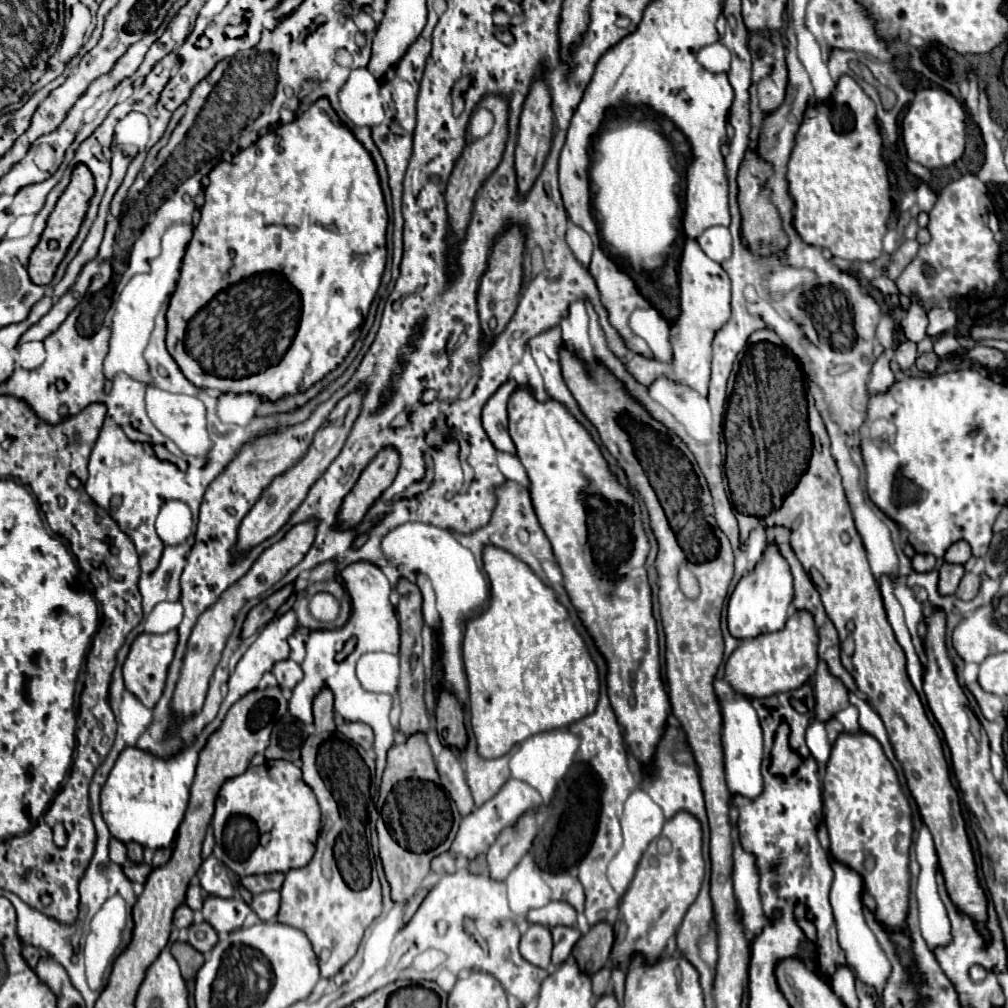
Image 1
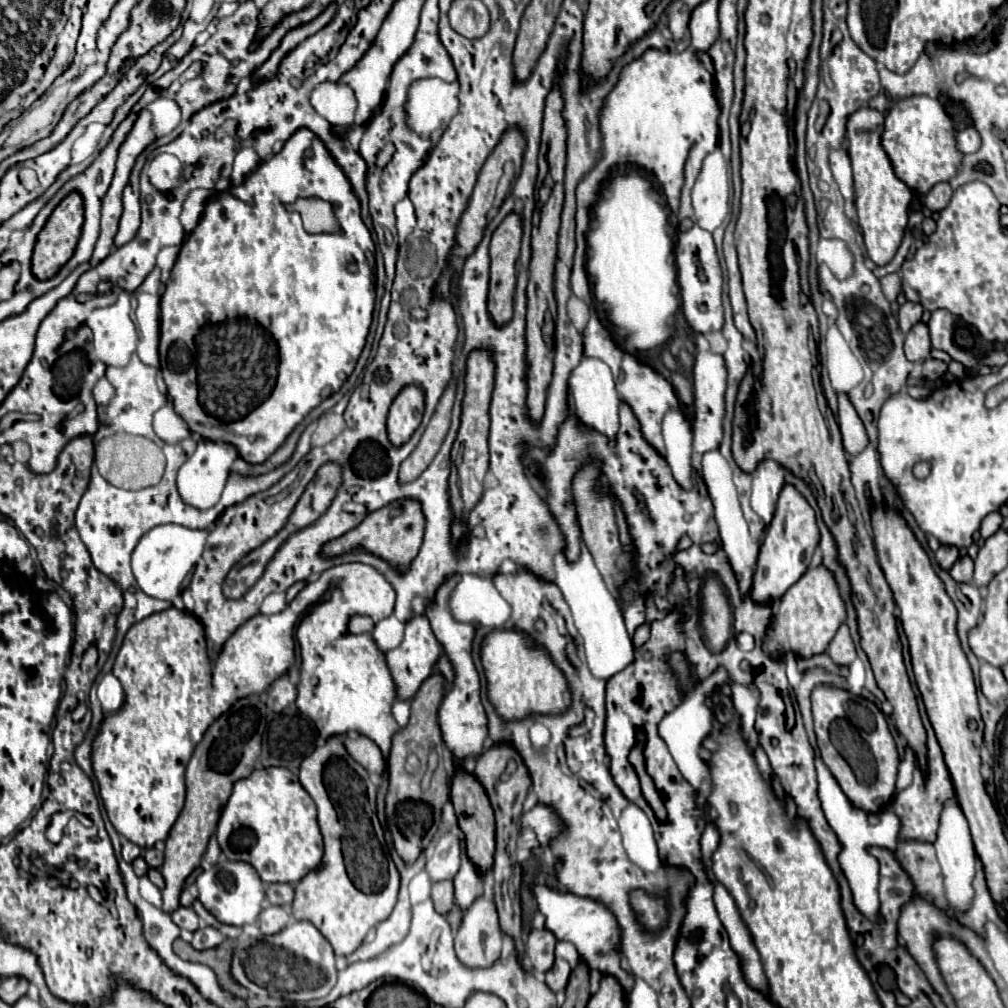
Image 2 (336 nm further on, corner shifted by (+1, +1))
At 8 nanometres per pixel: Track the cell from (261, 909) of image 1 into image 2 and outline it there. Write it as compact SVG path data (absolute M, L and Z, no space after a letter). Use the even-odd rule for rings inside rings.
M267 906L263 908L261 916L259 916L259 926L261 926L261 932L263 934L277 934L281 932L291 920L291 914L287 908L283 906Z

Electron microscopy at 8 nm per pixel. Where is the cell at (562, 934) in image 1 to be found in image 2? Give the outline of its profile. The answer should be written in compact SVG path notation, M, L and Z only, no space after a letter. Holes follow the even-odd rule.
M557 958L555 964L553 964L553 968L545 974L545 982L547 982L547 986L557 994L557 992L561 992L561 990L567 986L569 974L571 974L571 966L569 966L565 960Z

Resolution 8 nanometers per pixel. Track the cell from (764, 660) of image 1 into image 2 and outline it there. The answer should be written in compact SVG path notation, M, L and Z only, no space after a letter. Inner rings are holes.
M825 566L809 568L785 592L779 612L773 616L771 628L767 628L767 640L763 642L763 650L775 658L785 656L789 650L803 658L821 654L827 650L827 644L835 636L837 628L845 622L845 618L847 618L845 602L839 594L839 586L833 572L827 570Z

